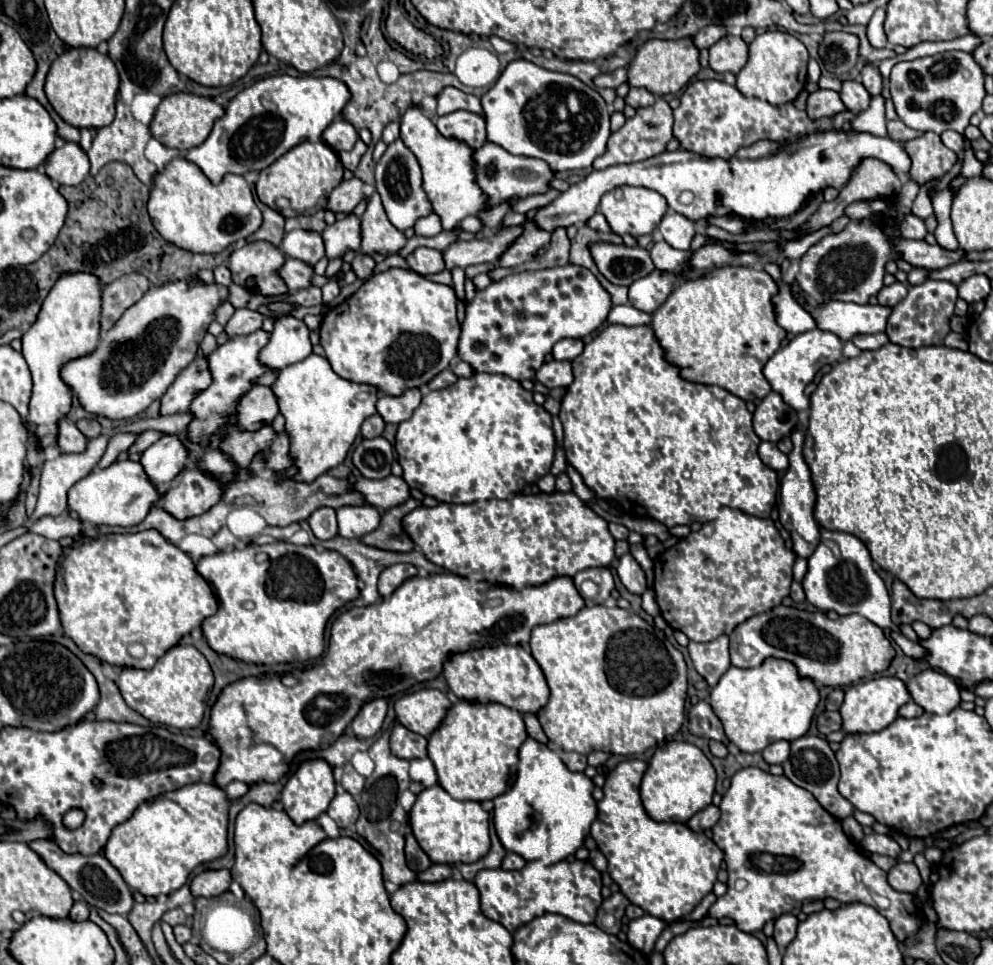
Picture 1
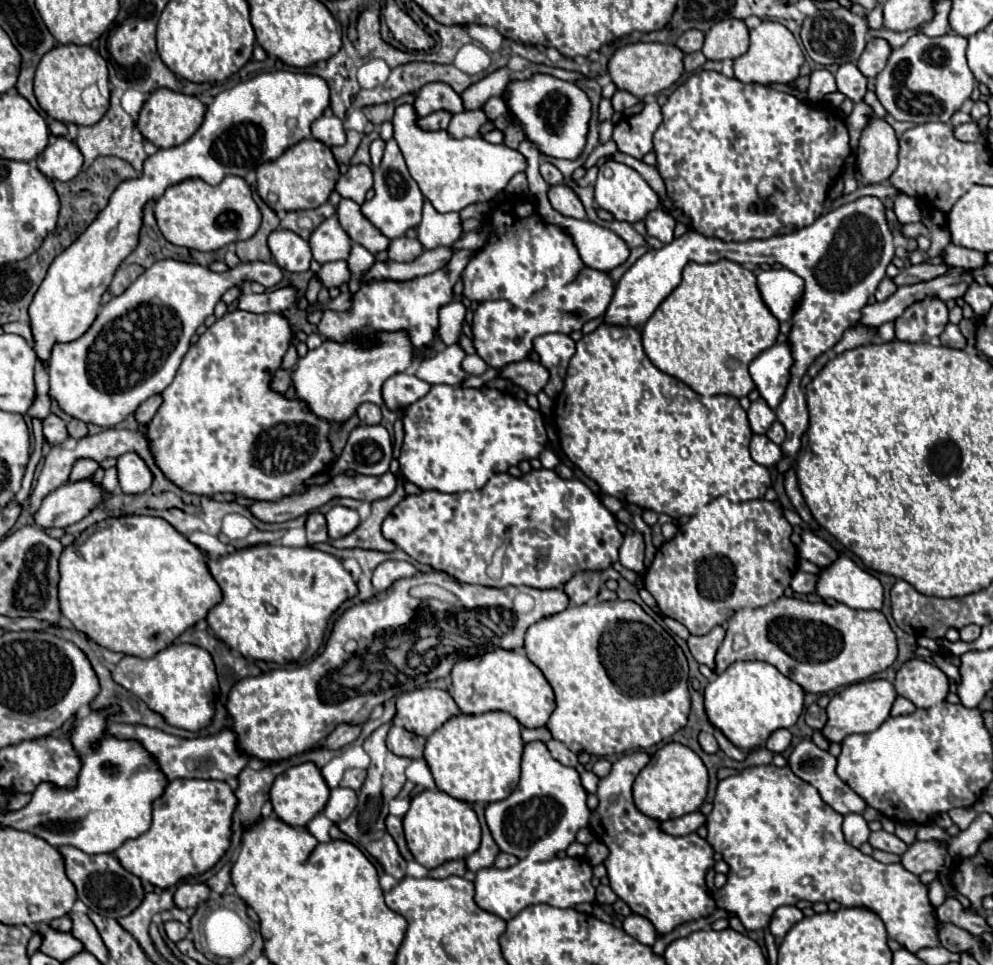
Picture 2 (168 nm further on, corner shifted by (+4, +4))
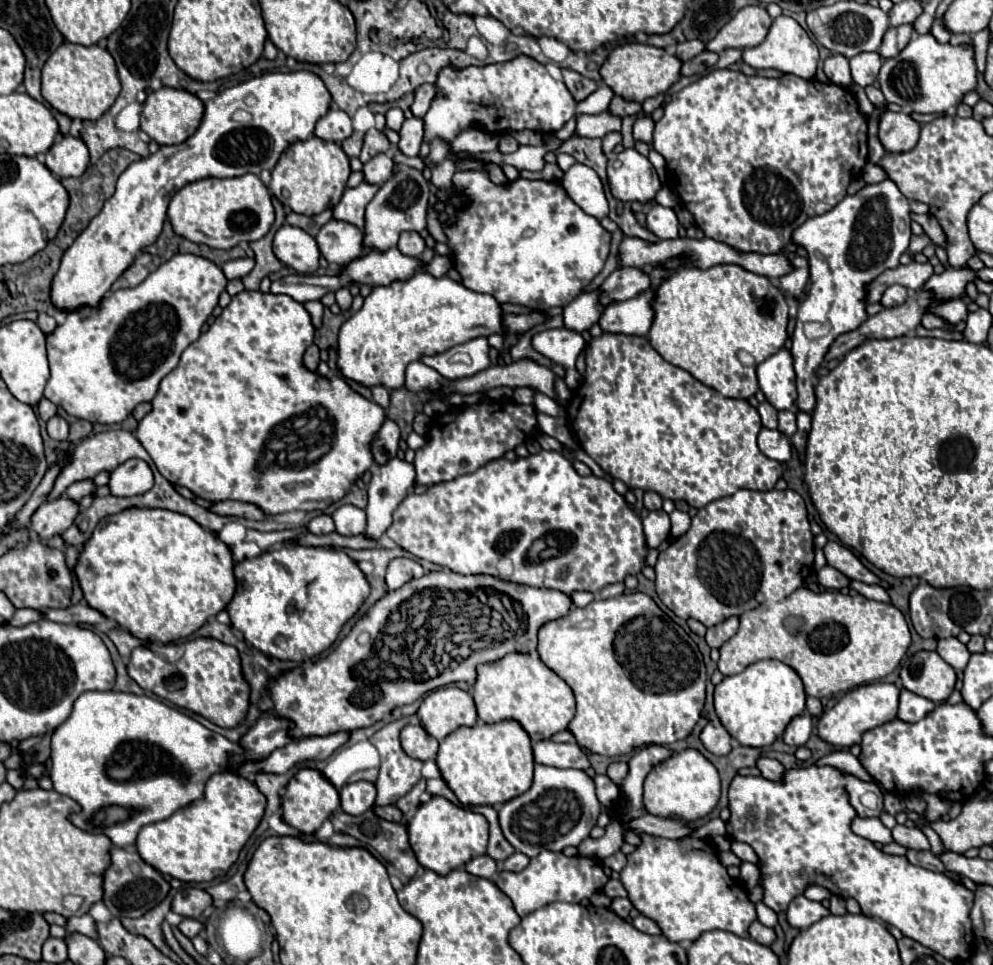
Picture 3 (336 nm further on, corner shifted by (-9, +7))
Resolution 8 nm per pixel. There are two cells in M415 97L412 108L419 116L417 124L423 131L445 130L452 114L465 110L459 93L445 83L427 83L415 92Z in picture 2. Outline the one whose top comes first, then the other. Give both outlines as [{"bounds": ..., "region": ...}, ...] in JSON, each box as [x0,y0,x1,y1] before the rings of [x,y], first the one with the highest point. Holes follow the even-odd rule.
[{"bounds":[412,83,465,117],"region":[[[427,83],[415,92],[415,97],[416,101],[412,103],[412,108],[419,117],[439,111],[456,114],[465,110],[459,93],[445,83]]]},{"bounds":[417,111,451,131],"region":[[[439,111],[437,113],[430,113],[430,115],[424,117],[419,117],[417,124],[423,131],[441,131],[448,128],[451,117],[451,113]]]}]

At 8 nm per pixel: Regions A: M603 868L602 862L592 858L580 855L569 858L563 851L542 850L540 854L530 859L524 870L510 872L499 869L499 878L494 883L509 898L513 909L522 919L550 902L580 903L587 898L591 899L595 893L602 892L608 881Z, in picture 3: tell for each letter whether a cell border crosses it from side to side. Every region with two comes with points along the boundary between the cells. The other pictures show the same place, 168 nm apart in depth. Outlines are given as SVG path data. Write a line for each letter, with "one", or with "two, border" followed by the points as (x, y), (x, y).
A: one

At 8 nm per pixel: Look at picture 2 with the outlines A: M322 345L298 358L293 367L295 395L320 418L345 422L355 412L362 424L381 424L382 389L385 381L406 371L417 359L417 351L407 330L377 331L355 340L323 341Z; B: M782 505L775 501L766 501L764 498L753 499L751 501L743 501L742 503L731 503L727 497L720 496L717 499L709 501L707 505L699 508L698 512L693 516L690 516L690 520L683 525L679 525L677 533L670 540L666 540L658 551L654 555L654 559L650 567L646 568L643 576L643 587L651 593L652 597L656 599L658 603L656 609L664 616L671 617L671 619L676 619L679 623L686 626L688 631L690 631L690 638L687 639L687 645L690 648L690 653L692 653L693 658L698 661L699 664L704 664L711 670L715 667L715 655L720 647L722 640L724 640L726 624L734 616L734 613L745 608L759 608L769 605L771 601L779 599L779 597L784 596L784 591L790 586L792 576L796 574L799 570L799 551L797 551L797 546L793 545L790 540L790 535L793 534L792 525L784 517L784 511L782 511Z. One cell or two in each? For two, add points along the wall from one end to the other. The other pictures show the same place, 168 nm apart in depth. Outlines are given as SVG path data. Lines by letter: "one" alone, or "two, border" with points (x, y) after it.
A: two, border (380, 406), (374, 402), (366, 401), (356, 409), (356, 412)
B: two, border (725, 626), (716, 625), (703, 634), (691, 634)

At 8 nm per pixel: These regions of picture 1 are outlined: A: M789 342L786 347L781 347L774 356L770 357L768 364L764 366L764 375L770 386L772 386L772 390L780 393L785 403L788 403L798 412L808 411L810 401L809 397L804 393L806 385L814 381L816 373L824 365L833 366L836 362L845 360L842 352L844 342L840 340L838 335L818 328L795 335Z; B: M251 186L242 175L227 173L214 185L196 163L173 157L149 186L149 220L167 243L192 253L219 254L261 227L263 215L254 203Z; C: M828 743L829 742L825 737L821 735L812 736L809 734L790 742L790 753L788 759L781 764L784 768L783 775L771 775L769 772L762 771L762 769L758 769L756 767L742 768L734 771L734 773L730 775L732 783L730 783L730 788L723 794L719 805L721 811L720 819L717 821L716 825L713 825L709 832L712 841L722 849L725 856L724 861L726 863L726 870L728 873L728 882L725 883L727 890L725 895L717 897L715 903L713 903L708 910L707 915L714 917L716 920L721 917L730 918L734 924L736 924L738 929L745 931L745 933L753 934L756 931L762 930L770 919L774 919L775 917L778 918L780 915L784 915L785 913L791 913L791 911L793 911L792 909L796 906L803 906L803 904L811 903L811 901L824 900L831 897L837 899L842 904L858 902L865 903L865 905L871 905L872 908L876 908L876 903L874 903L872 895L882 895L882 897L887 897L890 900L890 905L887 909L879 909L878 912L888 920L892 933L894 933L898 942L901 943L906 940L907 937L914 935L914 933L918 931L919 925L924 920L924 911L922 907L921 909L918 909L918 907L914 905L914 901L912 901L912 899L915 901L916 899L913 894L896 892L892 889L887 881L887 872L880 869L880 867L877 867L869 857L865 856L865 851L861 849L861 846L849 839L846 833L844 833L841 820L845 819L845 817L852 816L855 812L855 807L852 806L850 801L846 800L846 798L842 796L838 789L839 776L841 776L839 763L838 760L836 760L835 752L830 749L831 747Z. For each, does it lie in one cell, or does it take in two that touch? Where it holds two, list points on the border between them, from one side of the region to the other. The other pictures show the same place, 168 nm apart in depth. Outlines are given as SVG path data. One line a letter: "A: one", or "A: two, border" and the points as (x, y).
A: one
B: one
C: two, border (783, 776), (787, 777), (794, 784), (805, 788), (826, 810), (840, 820)

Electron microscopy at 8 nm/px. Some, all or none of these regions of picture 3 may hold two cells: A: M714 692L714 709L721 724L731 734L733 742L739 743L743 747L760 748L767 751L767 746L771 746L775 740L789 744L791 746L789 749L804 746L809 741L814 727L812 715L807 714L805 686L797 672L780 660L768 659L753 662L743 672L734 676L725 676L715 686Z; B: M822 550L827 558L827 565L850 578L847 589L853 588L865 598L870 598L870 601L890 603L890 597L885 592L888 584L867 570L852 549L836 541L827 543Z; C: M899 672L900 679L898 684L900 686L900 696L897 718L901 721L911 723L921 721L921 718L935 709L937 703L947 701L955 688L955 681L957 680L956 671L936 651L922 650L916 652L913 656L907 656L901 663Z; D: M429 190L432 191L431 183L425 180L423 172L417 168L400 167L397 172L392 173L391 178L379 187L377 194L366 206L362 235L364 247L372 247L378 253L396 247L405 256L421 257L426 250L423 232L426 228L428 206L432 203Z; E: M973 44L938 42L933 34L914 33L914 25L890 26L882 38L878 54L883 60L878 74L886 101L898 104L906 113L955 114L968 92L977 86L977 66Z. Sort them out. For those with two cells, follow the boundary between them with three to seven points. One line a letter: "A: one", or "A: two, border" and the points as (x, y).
A: two, border (806, 712), (797, 715), (784, 728), (780, 740)
B: two, border (850, 579), (866, 583), (876, 583), (884, 589)
C: two, border (900, 686), (930, 699), (935, 704)
D: two, border (422, 234), (413, 230), (405, 230), (398, 237), (396, 246)
E: two, border (914, 33), (893, 57), (883, 60)

